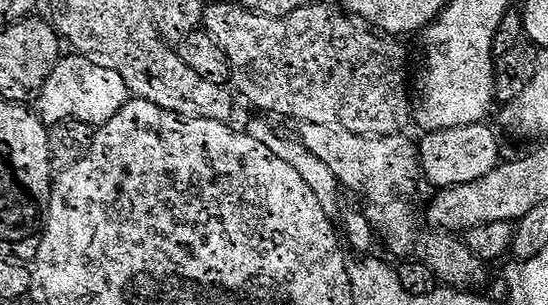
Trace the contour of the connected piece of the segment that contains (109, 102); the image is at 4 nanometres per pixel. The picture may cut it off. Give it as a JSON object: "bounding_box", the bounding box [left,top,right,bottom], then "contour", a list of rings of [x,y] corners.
{"bounding_box":[36,55,131,127],"contour":[[[85,55],[70,56],[74,57],[63,56],[59,60],[48,83],[44,83],[36,98],[36,112],[42,118],[43,125],[49,127],[61,121],[79,121],[93,126],[94,121],[101,122],[105,117],[115,117],[131,96],[130,88],[118,74],[117,68]]]}

